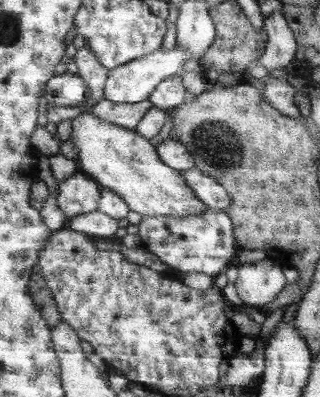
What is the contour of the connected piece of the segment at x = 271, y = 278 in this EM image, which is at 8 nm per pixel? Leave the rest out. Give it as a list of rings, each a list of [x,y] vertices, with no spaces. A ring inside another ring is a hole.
[[[264,259],[254,264],[238,265],[238,268],[234,288],[243,305],[262,311],[287,290],[284,265]]]

